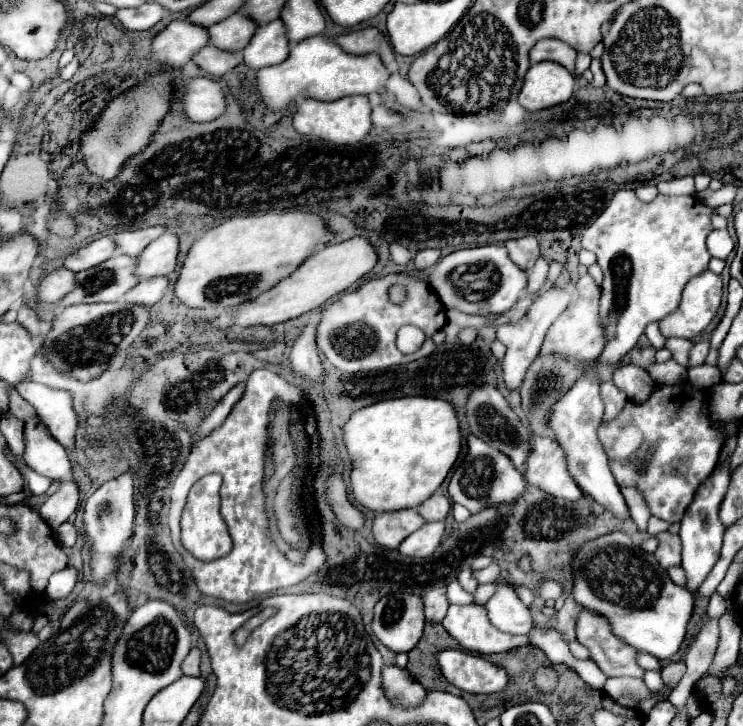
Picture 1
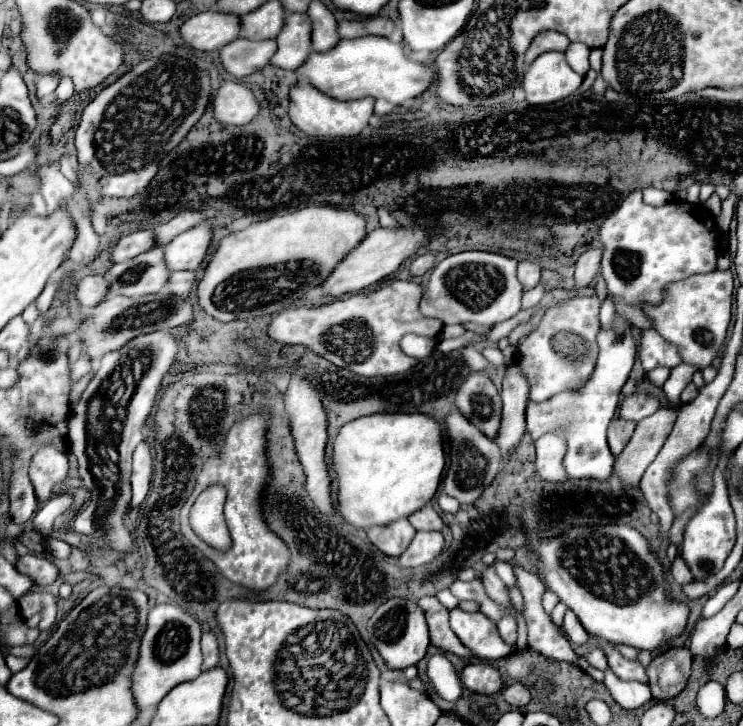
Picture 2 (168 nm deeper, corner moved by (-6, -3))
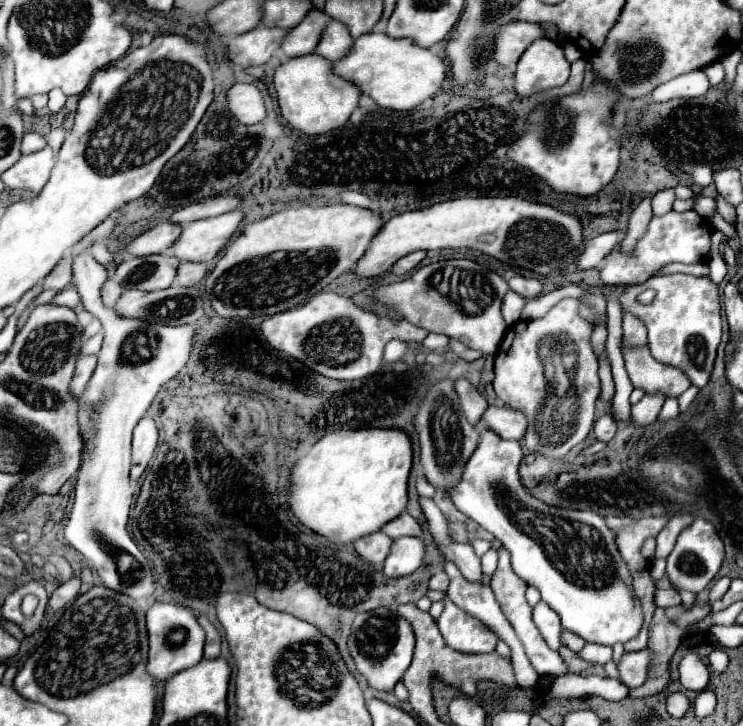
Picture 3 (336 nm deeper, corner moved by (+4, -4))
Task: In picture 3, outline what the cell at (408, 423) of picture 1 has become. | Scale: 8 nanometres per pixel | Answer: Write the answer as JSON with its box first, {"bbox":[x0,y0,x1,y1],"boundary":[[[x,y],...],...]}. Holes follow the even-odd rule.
{"bbox":[290,429,412,543],"boundary":[[[402,429],[330,431],[292,467],[290,509],[300,523],[328,541],[354,543],[354,539],[380,531],[406,509],[412,455],[412,441]]]}

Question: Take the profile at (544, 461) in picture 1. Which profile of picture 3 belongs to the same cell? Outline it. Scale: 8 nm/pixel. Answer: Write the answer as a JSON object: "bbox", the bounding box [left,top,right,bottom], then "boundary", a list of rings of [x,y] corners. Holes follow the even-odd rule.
{"bbox":[494,299,600,459],"boundary":[[[562,299],[544,317],[532,321],[518,321],[508,331],[494,361],[494,391],[506,403],[528,415],[528,433],[524,449],[540,453],[550,459],[564,457],[572,447],[582,443],[594,423],[594,403],[600,395],[598,361],[590,343],[592,325],[580,315],[576,299]]]}

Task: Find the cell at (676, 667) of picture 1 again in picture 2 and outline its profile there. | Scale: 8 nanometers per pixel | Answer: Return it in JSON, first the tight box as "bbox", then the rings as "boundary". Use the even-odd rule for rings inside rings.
{"bbox":[646,648,692,700],"boundary":[[[670,648],[656,658],[646,668],[648,674],[648,684],[652,688],[653,699],[668,700],[678,696],[688,678],[690,678],[690,668],[692,668],[692,654],[688,648]]]}

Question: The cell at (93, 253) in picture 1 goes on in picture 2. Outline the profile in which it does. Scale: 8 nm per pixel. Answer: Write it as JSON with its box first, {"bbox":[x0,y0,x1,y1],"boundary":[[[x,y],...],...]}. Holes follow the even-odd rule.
{"bbox":[112,230,154,262],"boundary":[[[140,230],[140,232],[134,232],[130,236],[124,236],[116,248],[112,250],[112,262],[126,262],[146,250],[152,250],[154,248],[154,232],[152,230]]]}

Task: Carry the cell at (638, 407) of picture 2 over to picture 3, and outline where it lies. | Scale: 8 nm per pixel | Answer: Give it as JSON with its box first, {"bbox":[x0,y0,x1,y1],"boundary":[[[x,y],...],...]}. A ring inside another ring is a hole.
{"bbox":[594,415,616,441],"boundary":[[[602,415],[600,419],[596,419],[596,425],[594,425],[594,435],[598,441],[610,441],[614,435],[616,435],[616,421],[612,415]]]}

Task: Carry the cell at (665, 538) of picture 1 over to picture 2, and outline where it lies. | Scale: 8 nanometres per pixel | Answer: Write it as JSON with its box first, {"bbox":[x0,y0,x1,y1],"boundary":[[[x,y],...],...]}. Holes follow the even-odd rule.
{"bbox":[670,556,694,586],"boundary":[[[676,556],[676,560],[672,562],[672,566],[670,566],[670,576],[672,576],[674,582],[678,582],[680,586],[684,586],[684,584],[688,584],[688,582],[694,580],[694,578],[692,578],[692,572],[688,570],[686,562],[684,562],[680,556]]]}

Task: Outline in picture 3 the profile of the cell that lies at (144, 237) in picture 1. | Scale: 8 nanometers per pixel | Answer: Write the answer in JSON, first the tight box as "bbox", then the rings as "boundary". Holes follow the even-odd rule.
{"bbox":[168,197,238,225],"boundary":[[[212,197],[212,199],[204,199],[204,201],[198,201],[198,203],[186,205],[184,209],[176,211],[168,221],[184,225],[184,223],[190,223],[190,221],[196,221],[196,219],[216,217],[216,215],[232,211],[236,207],[238,207],[238,197],[228,197],[228,199],[226,197]]]}

